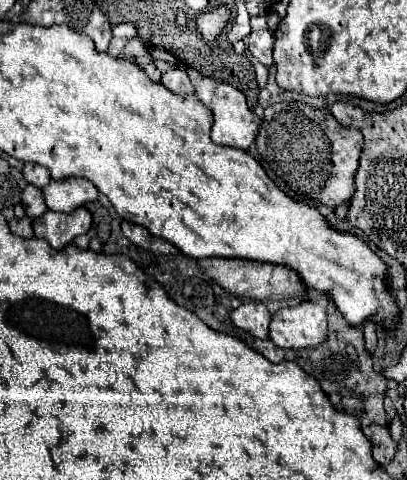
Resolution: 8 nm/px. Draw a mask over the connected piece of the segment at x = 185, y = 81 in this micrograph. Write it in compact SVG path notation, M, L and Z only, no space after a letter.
M169 68L161 74L161 84L167 86L175 94L191 94L193 86L189 82L189 76L181 68Z

